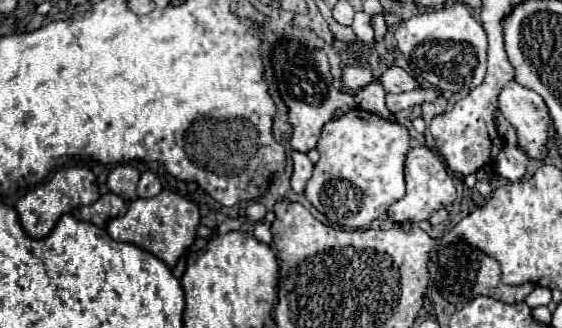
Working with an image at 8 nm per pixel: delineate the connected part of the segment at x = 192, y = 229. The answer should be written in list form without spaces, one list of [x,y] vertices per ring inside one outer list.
[[[163,190],[155,198],[137,198],[135,202],[131,202],[125,216],[113,218],[107,224],[107,232],[113,240],[129,242],[141,250],[147,250],[161,262],[165,262],[169,268],[173,268],[179,256],[195,242],[197,226],[199,226],[199,208],[193,202],[181,198],[179,194]]]

